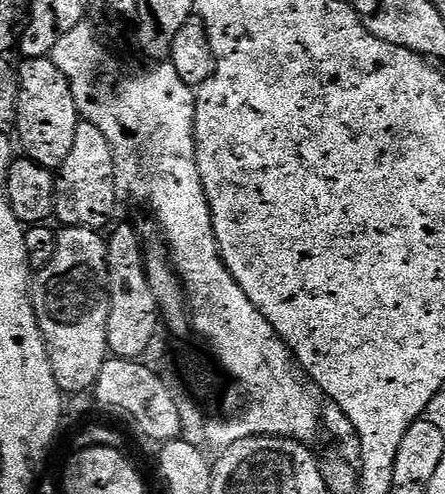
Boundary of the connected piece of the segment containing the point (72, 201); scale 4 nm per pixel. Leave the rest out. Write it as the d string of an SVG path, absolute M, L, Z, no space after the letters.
M78 120L71 155L67 155L67 159L63 159L61 168L55 173L57 178L55 187L56 220L61 220L60 224L65 227L108 230L114 220L112 217L117 213L119 190L115 183L116 170L115 155L111 151L111 143L107 143L103 131L99 131L99 127L95 127L95 123Z

